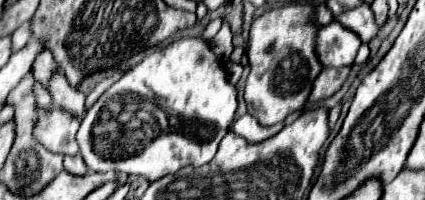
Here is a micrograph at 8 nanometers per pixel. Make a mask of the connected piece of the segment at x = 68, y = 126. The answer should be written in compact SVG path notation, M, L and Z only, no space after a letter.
M59 108L51 110L51 114L45 114L43 110L39 114L41 118L35 126L37 140L43 142L43 146L51 152L69 154L69 156L79 154L79 144L75 140L79 122L75 118L69 118L69 114L65 114Z

